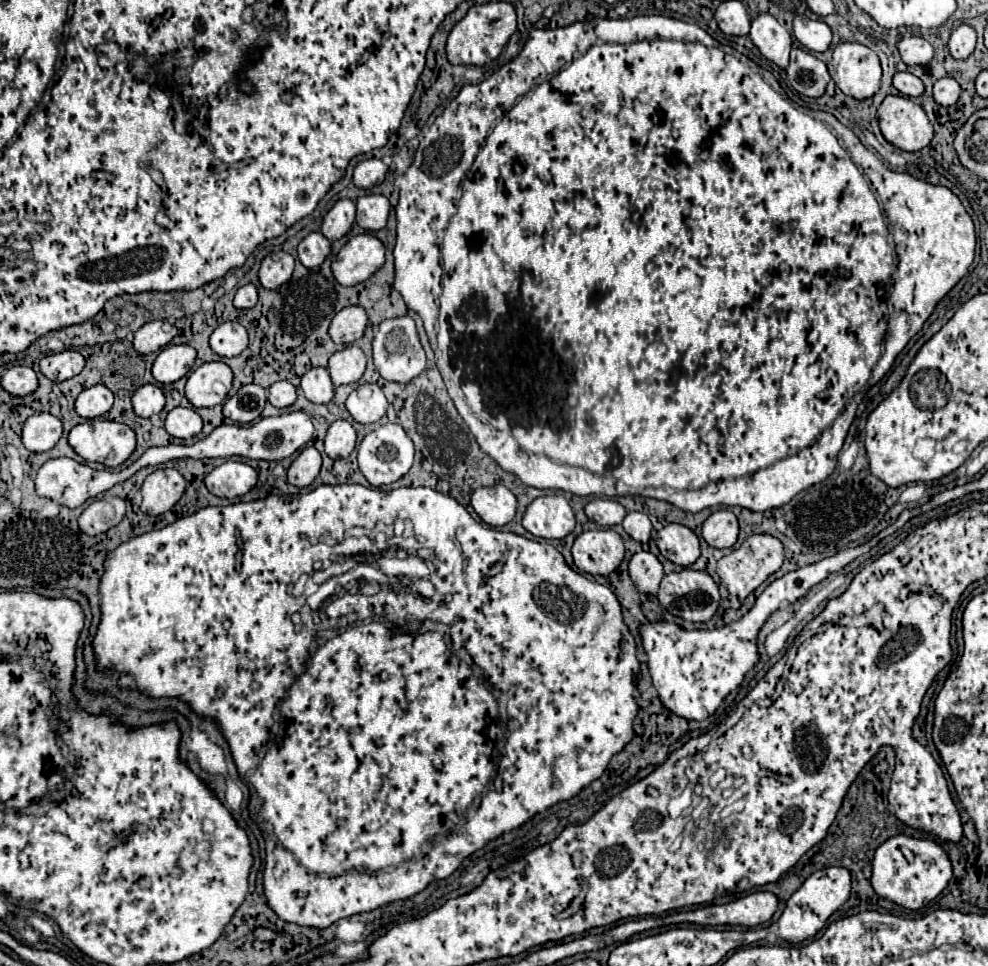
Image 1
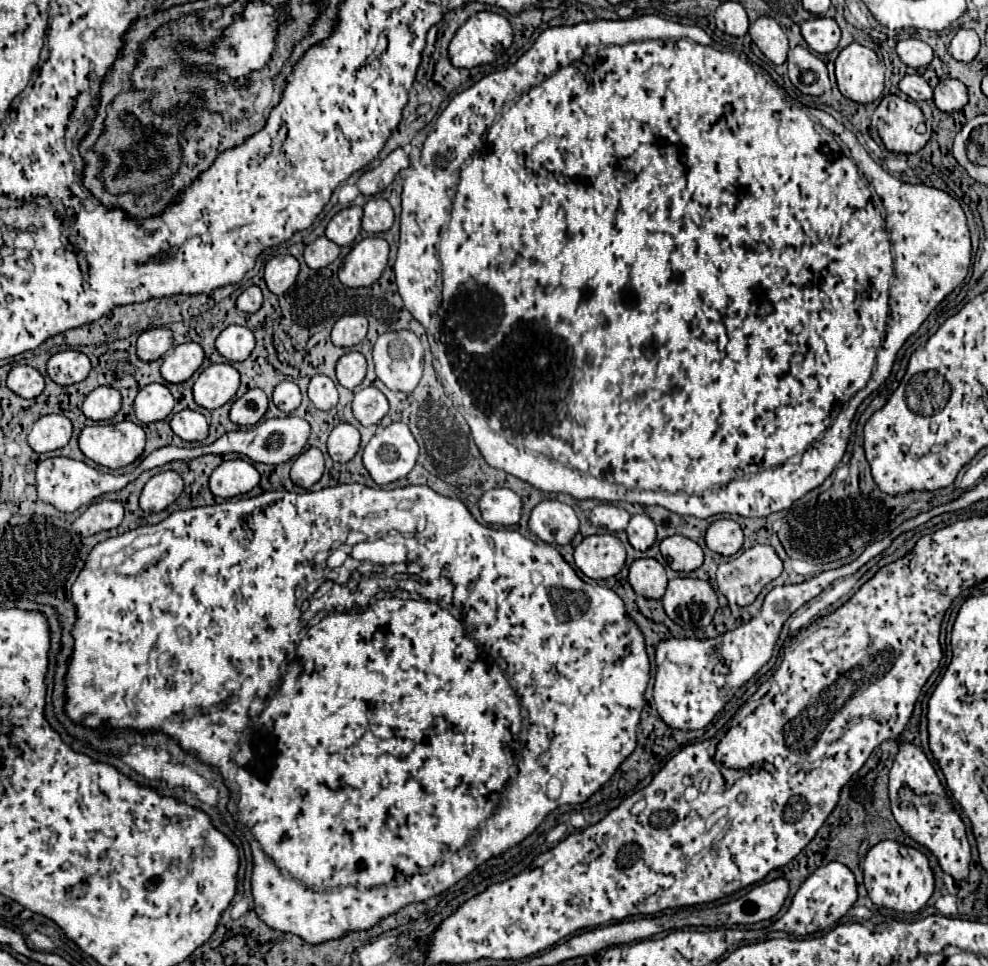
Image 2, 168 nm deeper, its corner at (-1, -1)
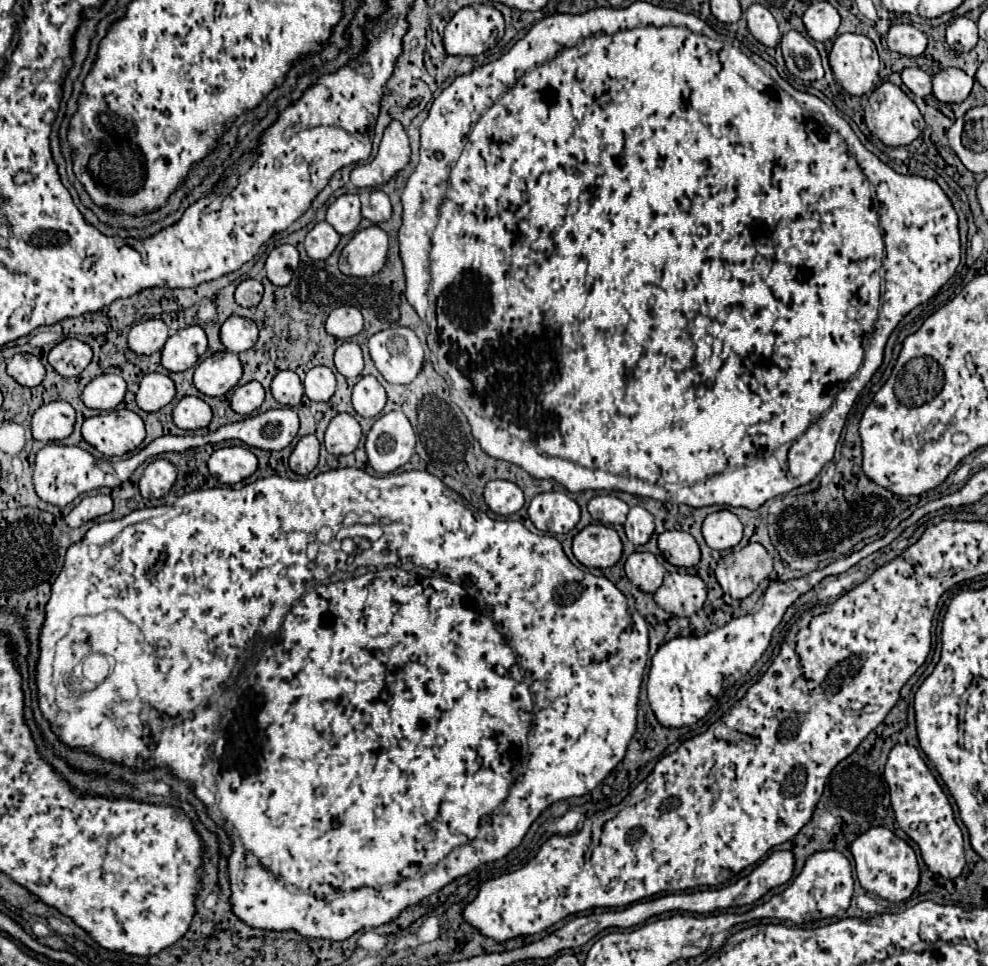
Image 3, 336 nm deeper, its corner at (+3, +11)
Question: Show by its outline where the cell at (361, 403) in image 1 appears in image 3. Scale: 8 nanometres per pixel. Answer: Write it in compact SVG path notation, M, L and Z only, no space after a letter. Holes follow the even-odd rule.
M363 376L353 388L353 408L359 416L371 418L377 416L387 402L385 388L375 376Z

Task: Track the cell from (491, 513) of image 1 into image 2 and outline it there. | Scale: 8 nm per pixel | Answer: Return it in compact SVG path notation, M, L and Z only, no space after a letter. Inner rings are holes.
M493 488L479 500L479 510L485 522L513 526L521 520L521 498L509 488Z

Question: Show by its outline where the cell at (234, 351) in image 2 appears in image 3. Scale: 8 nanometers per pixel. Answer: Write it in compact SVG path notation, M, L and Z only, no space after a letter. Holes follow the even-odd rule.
M231 316L223 322L219 338L227 350L239 354L243 350L249 350L255 344L257 334L259 334L259 328L253 320L247 320L241 316Z

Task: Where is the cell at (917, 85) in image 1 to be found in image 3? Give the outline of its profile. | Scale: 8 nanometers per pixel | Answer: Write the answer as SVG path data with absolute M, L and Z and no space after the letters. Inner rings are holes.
M905 68L901 72L903 84L915 94L915 96L927 96L931 94L931 76L923 72L921 68Z

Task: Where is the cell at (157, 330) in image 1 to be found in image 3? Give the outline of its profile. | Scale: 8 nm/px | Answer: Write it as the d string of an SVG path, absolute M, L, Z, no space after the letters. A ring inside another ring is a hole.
M145 320L135 324L129 330L129 348L135 354L153 354L159 352L169 338L169 328L163 320Z

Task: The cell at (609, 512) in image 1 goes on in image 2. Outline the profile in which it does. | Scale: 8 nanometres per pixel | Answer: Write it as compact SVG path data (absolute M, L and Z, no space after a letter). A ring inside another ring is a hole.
M599 504L591 510L589 520L597 528L607 528L609 532L623 532L629 524L629 512L615 504Z

